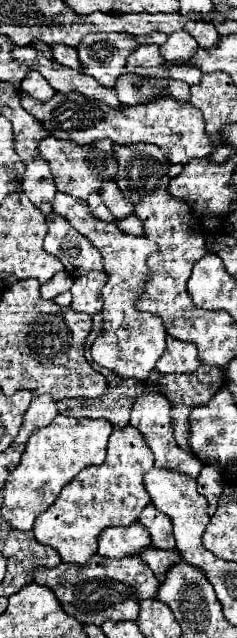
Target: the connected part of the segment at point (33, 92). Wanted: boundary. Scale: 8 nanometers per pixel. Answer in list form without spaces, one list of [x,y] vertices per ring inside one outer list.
[[[31,71],[29,77],[25,79],[25,83],[21,83],[21,91],[41,103],[49,101],[55,91],[49,87],[49,83],[45,83],[45,77],[43,75],[37,75],[37,71]]]

